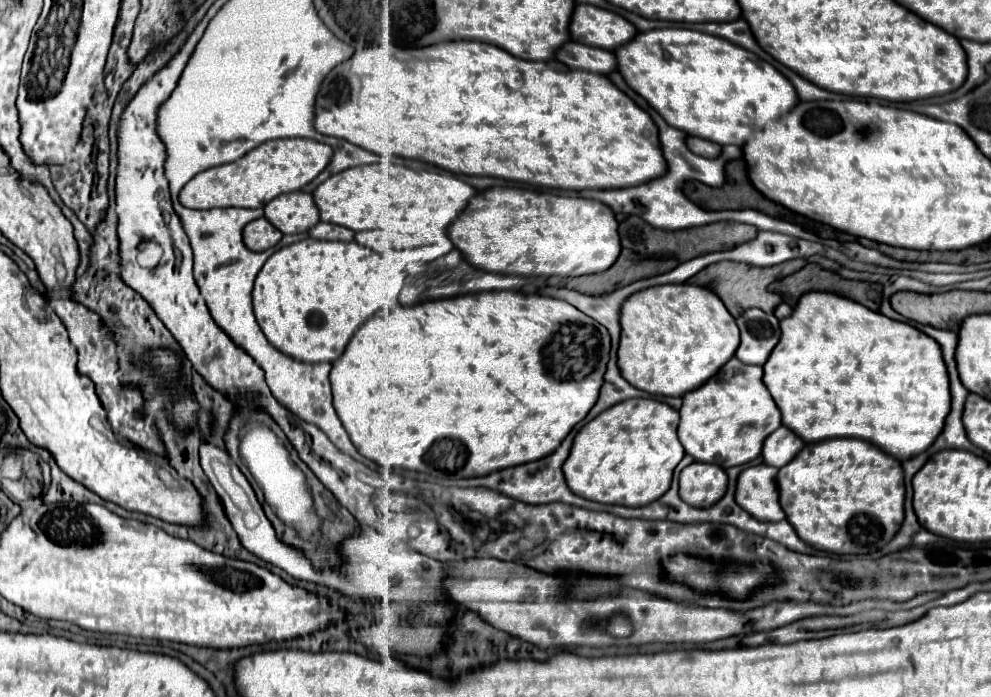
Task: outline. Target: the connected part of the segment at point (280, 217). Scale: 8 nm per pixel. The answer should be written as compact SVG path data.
M300 190L280 194L272 202L268 202L264 206L264 218L282 234L308 232L312 226L316 226L316 222L320 222L312 196Z

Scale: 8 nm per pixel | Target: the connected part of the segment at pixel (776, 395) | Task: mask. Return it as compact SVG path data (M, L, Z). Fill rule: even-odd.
M806 292L798 300L798 306L794 308L794 312L780 322L780 330L782 330L780 342L776 344L776 348L772 350L772 356L764 364L764 384L766 384L768 392L772 394L776 406L780 408L782 422L788 428L792 428L792 432L796 432L800 438L804 438L804 442L818 442L824 438L862 438L862 440L876 444L886 454L896 456L898 460L908 460L908 458L924 452L936 440L936 436L942 432L944 420L950 412L950 388L948 388L948 372L946 372L946 364L942 360L940 344L936 344L936 340L932 340L930 336L922 334L920 330L916 330L914 326L910 326L906 322L886 318L850 298L842 298L832 292L830 294L828 292Z

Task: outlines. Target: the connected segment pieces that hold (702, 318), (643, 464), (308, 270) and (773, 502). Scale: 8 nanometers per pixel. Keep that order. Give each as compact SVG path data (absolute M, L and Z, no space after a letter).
M692 284L652 286L632 294L628 300L624 300L624 308L620 310L620 326L618 368L622 376L632 386L662 396L684 396L686 392L704 384L734 356L740 342L738 326L722 300L712 290Z
M624 400L624 404L616 404L604 410L600 416L582 426L582 430L574 436L570 456L562 466L568 488L572 488L576 496L602 504L644 506L658 500L670 488L672 472L684 456L684 448L678 440L676 428L678 412L668 404L656 400Z
M314 238L300 240L274 252L256 276L252 302L256 320L274 348L300 362L334 362L342 356L354 332L378 310L398 302L406 272L394 268L386 256L356 242L322 242Z
M758 464L758 466L746 468L738 476L736 502L750 516L756 516L756 520L760 522L776 522L786 518L778 502L776 474L778 474L778 468Z

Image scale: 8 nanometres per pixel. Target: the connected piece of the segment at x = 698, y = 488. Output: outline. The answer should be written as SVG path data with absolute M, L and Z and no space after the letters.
M692 462L680 472L680 498L696 508L710 508L716 504L728 486L724 468L716 464Z

